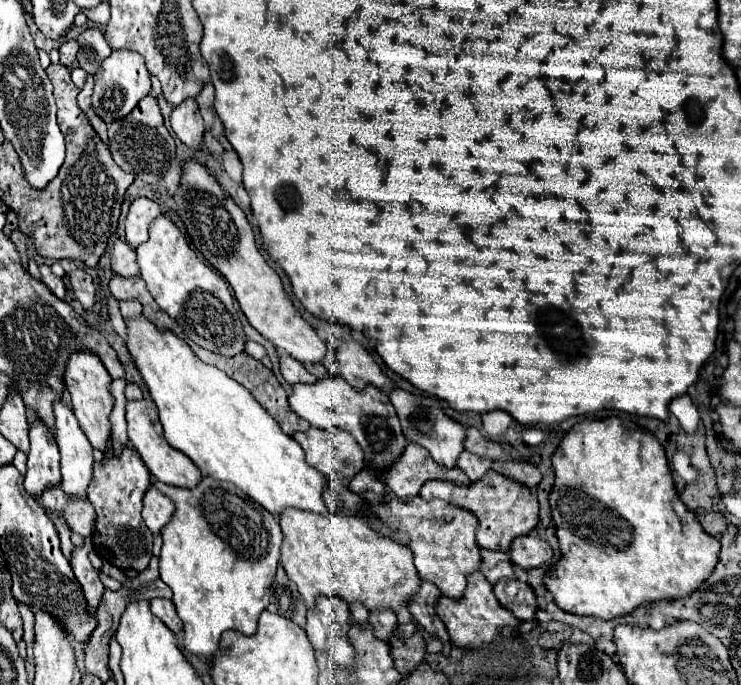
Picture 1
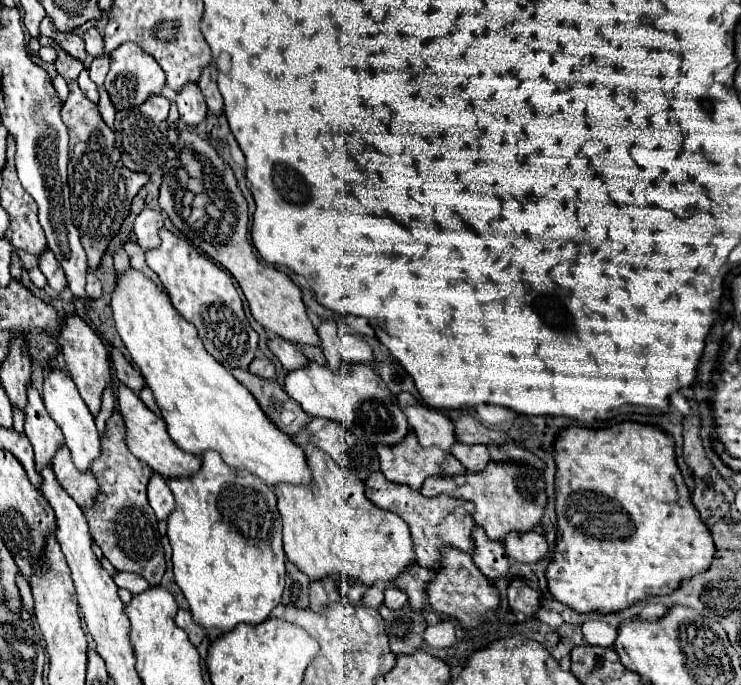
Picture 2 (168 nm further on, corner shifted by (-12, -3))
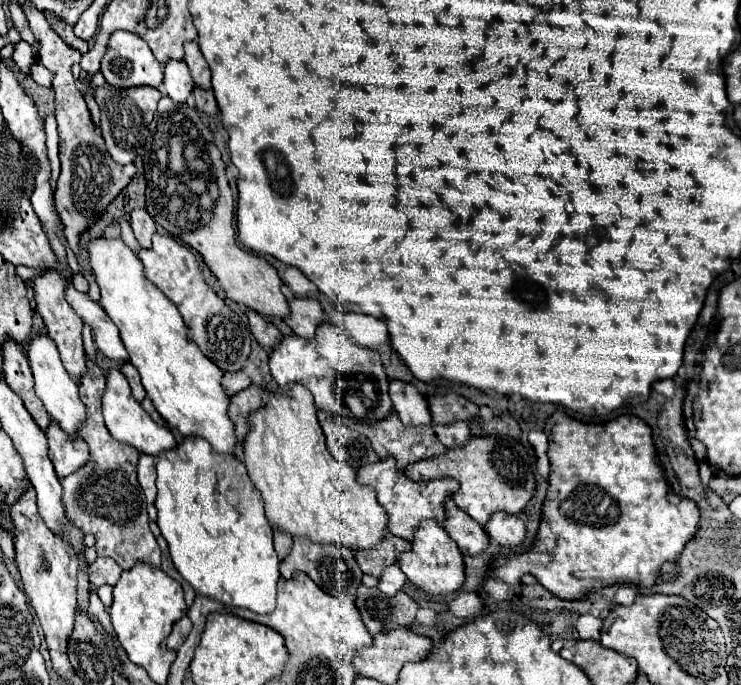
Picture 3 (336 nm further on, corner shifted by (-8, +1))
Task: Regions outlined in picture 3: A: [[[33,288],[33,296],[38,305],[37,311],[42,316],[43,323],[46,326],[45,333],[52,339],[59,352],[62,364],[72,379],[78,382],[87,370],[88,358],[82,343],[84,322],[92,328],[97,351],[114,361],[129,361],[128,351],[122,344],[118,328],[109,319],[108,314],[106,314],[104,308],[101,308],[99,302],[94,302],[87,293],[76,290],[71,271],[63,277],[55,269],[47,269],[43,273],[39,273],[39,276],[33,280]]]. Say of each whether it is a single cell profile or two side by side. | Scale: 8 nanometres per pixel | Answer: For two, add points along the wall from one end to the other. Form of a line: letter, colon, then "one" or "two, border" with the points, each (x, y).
A: two, border (65, 276), (66, 287), (64, 289), (64, 297), (84, 321)

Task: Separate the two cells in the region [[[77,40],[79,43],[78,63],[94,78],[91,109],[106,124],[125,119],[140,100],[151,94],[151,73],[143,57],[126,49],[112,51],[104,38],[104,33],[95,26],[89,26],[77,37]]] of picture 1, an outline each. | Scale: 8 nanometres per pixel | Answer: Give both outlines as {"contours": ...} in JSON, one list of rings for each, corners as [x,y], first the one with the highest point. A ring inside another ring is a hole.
{"contours":[[[[89,26],[77,40],[79,43],[77,60],[80,67],[90,75],[96,74],[104,59],[113,53],[104,38],[104,33],[95,26]]],[[[126,49],[114,50],[109,57],[104,59],[103,64],[100,64],[98,71],[93,75],[94,92],[91,97],[91,109],[106,124],[125,119],[140,100],[151,94],[150,77],[151,73],[140,54]]]]}

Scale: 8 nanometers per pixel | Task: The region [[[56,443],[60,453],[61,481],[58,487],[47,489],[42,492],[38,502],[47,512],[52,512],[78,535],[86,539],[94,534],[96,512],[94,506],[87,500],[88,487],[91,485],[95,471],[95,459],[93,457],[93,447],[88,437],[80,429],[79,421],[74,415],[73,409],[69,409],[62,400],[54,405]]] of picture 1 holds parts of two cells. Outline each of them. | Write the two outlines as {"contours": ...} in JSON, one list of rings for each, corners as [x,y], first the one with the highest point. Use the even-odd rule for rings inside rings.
{"contours":[[[[62,400],[54,405],[56,443],[60,453],[61,481],[59,489],[65,496],[76,497],[79,500],[87,500],[88,487],[91,485],[95,471],[95,459],[93,457],[93,447],[88,437],[80,429],[79,421],[74,415],[73,409],[69,409]]],[[[55,487],[42,492],[38,502],[44,510],[62,520],[72,532],[86,539],[93,536],[96,512],[90,501],[65,496],[59,487]]]]}

